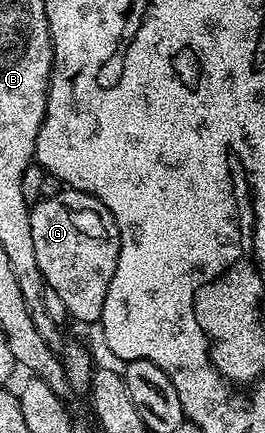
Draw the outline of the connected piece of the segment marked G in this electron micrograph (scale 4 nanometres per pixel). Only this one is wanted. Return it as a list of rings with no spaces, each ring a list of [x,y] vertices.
[[[64,190],[53,198],[40,199],[29,209],[31,214],[31,238],[35,242],[35,258],[45,279],[45,287],[55,290],[63,302],[66,313],[85,324],[96,325],[103,314],[103,302],[107,302],[107,290],[111,278],[115,278],[115,266],[119,262],[121,235],[119,226],[107,206],[89,192]]]

